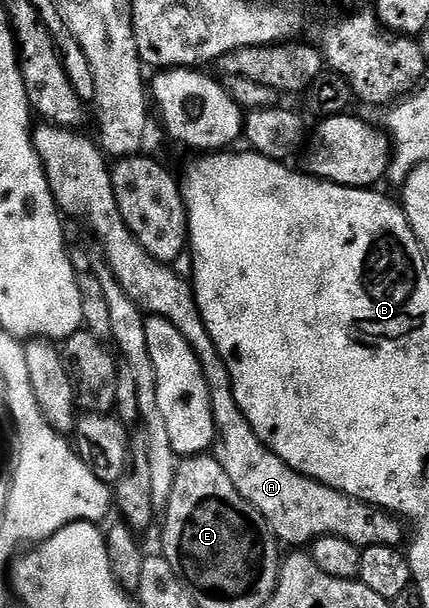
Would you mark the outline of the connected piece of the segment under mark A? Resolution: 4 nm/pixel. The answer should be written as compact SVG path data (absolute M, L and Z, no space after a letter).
M46 123L34 130L35 150L43 164L55 204L68 218L81 217L91 228L92 235L103 248L102 260L113 271L117 283L121 283L121 291L137 303L139 310L144 315L164 317L173 323L173 327L185 335L185 343L193 347L209 387L217 456L221 467L225 467L225 475L229 475L233 487L237 487L237 495L241 495L241 499L245 499L245 503L252 505L265 519L276 541L284 546L291 545L287 547L307 547L319 537L349 539L349 543L362 550L374 545L402 546L405 525L400 518L298 473L272 449L259 442L253 427L249 427L249 419L245 419L241 407L237 407L229 367L225 367L225 359L221 359L217 343L213 343L213 335L209 335L209 327L205 327L205 319L201 319L192 282L176 273L170 264L150 257L145 247L133 239L129 227L125 227L125 219L121 219L111 182L111 169L106 165L108 162L102 148L92 138L91 142L81 136Z

